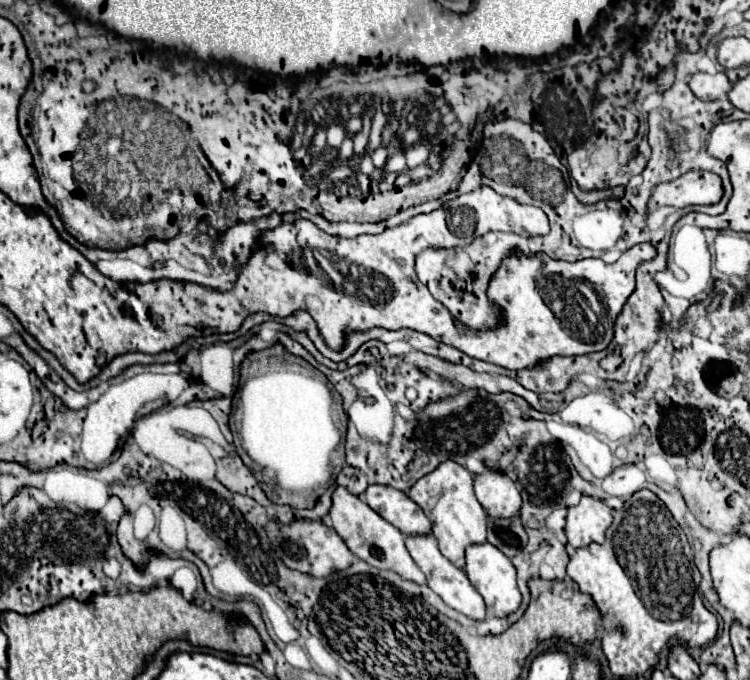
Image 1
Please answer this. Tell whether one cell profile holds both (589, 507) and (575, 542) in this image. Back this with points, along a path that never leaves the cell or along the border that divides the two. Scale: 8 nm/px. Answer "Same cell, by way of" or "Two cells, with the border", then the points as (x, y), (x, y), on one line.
Same cell, by way of (580, 523)

